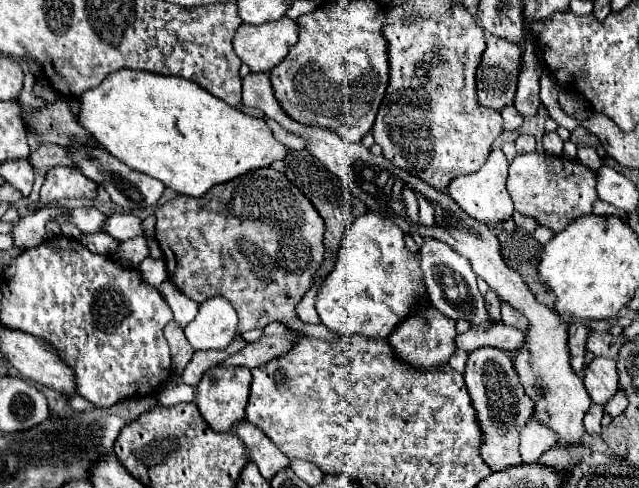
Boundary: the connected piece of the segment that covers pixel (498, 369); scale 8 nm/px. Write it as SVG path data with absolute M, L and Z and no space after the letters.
M481 347L473 353L469 353L467 365L465 365L465 383L473 401L473 407L477 411L477 421L483 429L483 445L481 455L485 463L493 471L505 471L509 467L515 467L521 463L519 457L519 429L525 427L525 423L531 419L533 401L525 395L519 377L513 369L511 359L505 351Z

